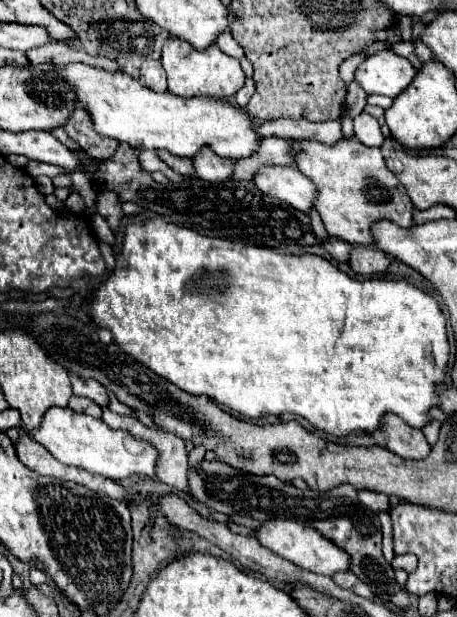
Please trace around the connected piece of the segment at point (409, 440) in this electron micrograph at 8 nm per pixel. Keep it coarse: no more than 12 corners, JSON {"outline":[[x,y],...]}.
{"outline":[[395,414],[383,416],[387,448],[401,458],[431,450],[419,428]]}

